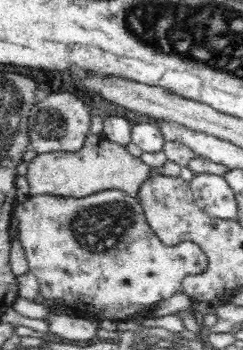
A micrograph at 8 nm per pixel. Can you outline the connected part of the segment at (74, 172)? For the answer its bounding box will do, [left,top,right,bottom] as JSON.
[27,134,152,198]

